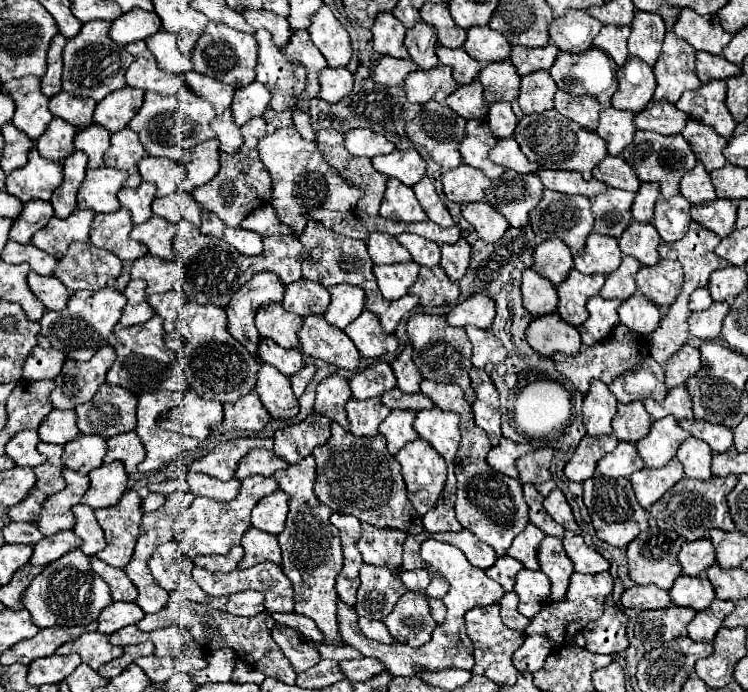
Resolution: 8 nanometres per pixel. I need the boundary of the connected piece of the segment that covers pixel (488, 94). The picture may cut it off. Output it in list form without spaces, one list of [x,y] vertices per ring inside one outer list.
[[[509,60],[493,62],[479,72],[479,80],[485,86],[485,100],[489,104],[507,100],[513,102],[519,96],[519,74]]]

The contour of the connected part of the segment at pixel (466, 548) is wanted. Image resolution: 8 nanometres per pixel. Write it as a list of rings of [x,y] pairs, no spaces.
[[[467,530],[443,532],[443,534],[441,534],[441,532],[439,532],[439,534],[427,534],[427,532],[423,532],[423,534],[413,536],[413,538],[415,538],[417,544],[421,544],[421,542],[427,540],[429,536],[433,536],[433,538],[437,538],[437,540],[443,540],[443,542],[447,542],[447,544],[453,544],[453,546],[461,548],[461,552],[467,556],[467,560],[473,562],[473,566],[477,566],[477,568],[481,568],[481,570],[487,570],[487,568],[493,566],[495,560],[497,560],[497,554],[495,554],[487,544],[479,542],[479,540],[473,536],[473,532],[467,532]]]

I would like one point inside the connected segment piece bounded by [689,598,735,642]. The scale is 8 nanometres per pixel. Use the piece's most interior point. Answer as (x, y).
(704, 626)

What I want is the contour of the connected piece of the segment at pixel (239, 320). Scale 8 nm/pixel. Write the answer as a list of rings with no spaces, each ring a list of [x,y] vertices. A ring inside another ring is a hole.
[[[273,272],[255,274],[227,304],[229,334],[239,340],[251,354],[257,352],[259,332],[255,328],[255,312],[265,302],[283,300],[283,282]]]

